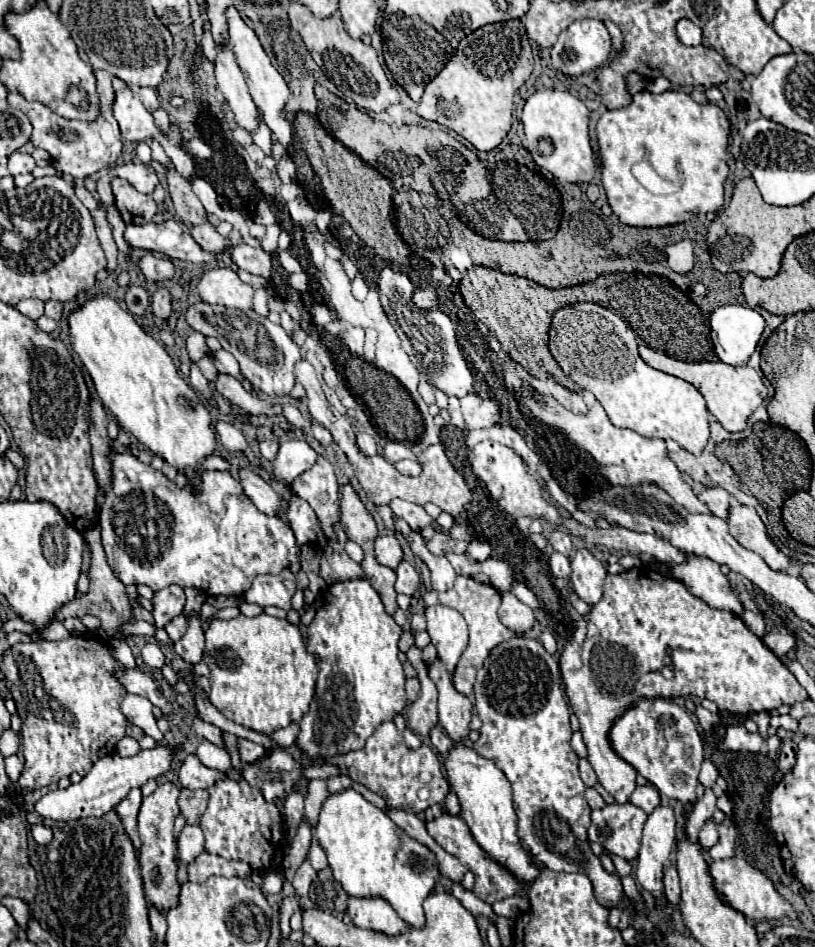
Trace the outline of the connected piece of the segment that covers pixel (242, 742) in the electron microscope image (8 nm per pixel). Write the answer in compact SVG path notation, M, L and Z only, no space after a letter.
M239 739L239 757L243 763L253 763L255 759L259 759L259 755L265 755L263 745L257 745L247 739Z

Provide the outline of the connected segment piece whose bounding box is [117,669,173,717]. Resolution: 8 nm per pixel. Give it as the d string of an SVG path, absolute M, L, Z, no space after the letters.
M123 669L117 673L119 681L125 685L127 693L137 693L141 697L147 697L155 707L159 707L163 711L165 717L173 715L173 705L163 697L163 693L159 691L155 679L139 669Z

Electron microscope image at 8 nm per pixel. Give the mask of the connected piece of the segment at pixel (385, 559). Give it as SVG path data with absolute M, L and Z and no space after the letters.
M395 533L389 535L381 535L375 539L375 553L379 563L395 569L395 563L399 563L399 559L403 559L403 547L401 541Z

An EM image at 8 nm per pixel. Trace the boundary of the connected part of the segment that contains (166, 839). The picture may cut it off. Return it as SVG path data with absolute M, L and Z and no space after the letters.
M173 783L159 785L149 797L143 797L141 811L139 811L139 837L141 837L141 853L139 863L143 869L143 885L147 901L161 911L167 911L167 907L173 907L179 899L179 883L177 883L177 865L175 865L175 839L173 839L173 821L179 815L177 807L179 787Z

